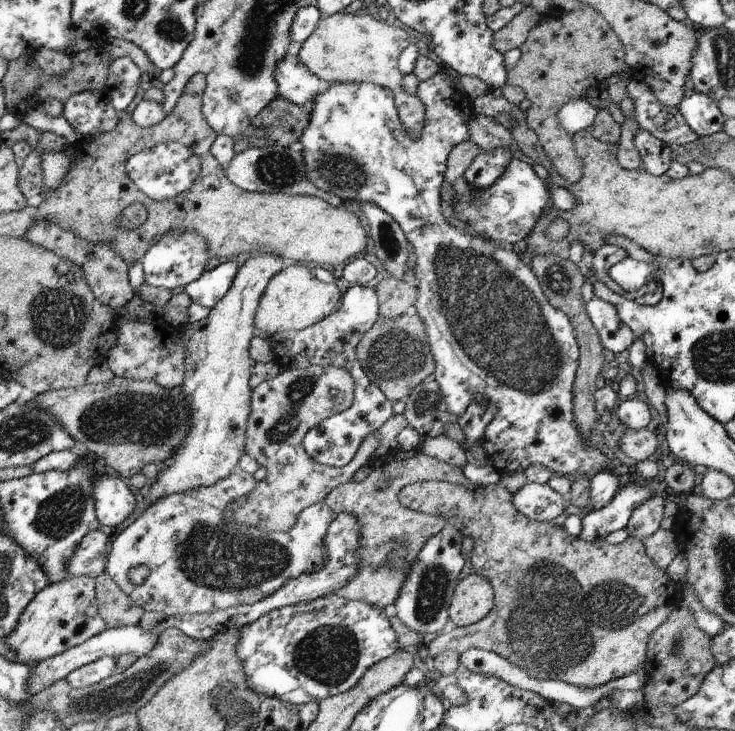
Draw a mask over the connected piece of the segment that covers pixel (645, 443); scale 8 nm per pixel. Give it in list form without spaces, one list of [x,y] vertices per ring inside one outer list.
[[[624,427],[622,433],[621,449],[628,458],[636,460],[653,459],[659,452],[656,434],[649,427],[642,430],[632,430]]]

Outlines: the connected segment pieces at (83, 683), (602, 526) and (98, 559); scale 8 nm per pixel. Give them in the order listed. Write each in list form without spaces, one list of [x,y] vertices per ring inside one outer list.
[[[102,656],[94,662],[90,662],[73,670],[65,678],[66,682],[75,689],[83,689],[106,680],[117,672],[116,656]]]
[[[626,483],[619,491],[606,506],[591,510],[581,519],[582,530],[578,539],[584,542],[600,542],[608,534],[624,529],[634,509],[655,496],[650,488],[637,483]]]
[[[100,530],[88,532],[80,542],[80,546],[76,546],[76,554],[72,554],[72,558],[68,560],[66,576],[88,576],[88,578],[102,576],[108,564],[106,542],[108,536],[102,534]]]

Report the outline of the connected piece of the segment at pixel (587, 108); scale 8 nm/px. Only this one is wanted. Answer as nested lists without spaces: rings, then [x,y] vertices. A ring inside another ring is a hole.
[[[580,97],[576,100],[570,100],[568,104],[564,104],[558,112],[558,122],[560,126],[568,132],[569,135],[586,130],[588,126],[592,126],[597,115],[597,108],[588,103],[586,99]]]

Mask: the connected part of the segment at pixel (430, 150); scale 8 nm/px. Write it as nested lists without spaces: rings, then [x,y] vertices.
[[[441,69],[436,76],[432,76],[430,80],[425,80],[419,84],[417,95],[420,98],[420,102],[424,104],[425,123],[418,138],[410,138],[410,134],[404,130],[404,126],[402,126],[402,122],[398,118],[399,111],[396,108],[392,90],[389,88],[372,83],[356,84],[348,82],[346,84],[346,82],[338,82],[338,84],[329,85],[326,92],[322,92],[322,94],[318,92],[318,96],[314,98],[314,102],[310,106],[310,124],[307,126],[307,130],[304,130],[304,133],[300,136],[300,140],[298,140],[304,146],[302,154],[304,154],[304,164],[306,164],[306,176],[308,176],[308,180],[312,184],[316,185],[316,188],[320,188],[322,192],[328,192],[328,194],[336,194],[344,202],[356,200],[359,204],[362,204],[362,202],[376,204],[378,208],[382,208],[386,214],[392,216],[401,226],[409,244],[412,244],[412,248],[414,248],[414,254],[416,254],[416,266],[414,266],[411,280],[418,288],[418,298],[413,305],[416,307],[417,315],[422,318],[426,326],[430,350],[435,360],[433,378],[436,384],[440,386],[440,392],[444,402],[446,402],[448,414],[451,414],[454,418],[462,416],[466,412],[468,404],[474,400],[474,396],[482,396],[486,402],[494,402],[494,406],[498,408],[496,418],[488,424],[481,440],[480,445],[485,450],[483,455],[484,461],[491,464],[500,474],[524,472],[532,464],[542,464],[548,470],[552,470],[554,474],[565,475],[574,479],[580,477],[589,479],[590,476],[598,474],[600,470],[608,469],[610,460],[596,446],[588,446],[589,441],[582,438],[582,434],[580,434],[580,430],[578,430],[578,426],[574,422],[574,412],[572,412],[574,410],[574,380],[579,365],[580,350],[570,319],[565,312],[554,308],[550,304],[550,301],[542,292],[542,286],[540,286],[533,269],[524,264],[514,251],[500,248],[499,245],[493,242],[472,236],[459,227],[452,226],[444,218],[444,214],[442,214],[440,197],[446,194],[444,191],[444,180],[448,154],[456,144],[470,140],[468,122],[472,120],[473,115],[477,115],[474,113],[471,98],[462,90],[454,88],[454,77],[457,77],[457,75],[447,69]]]

